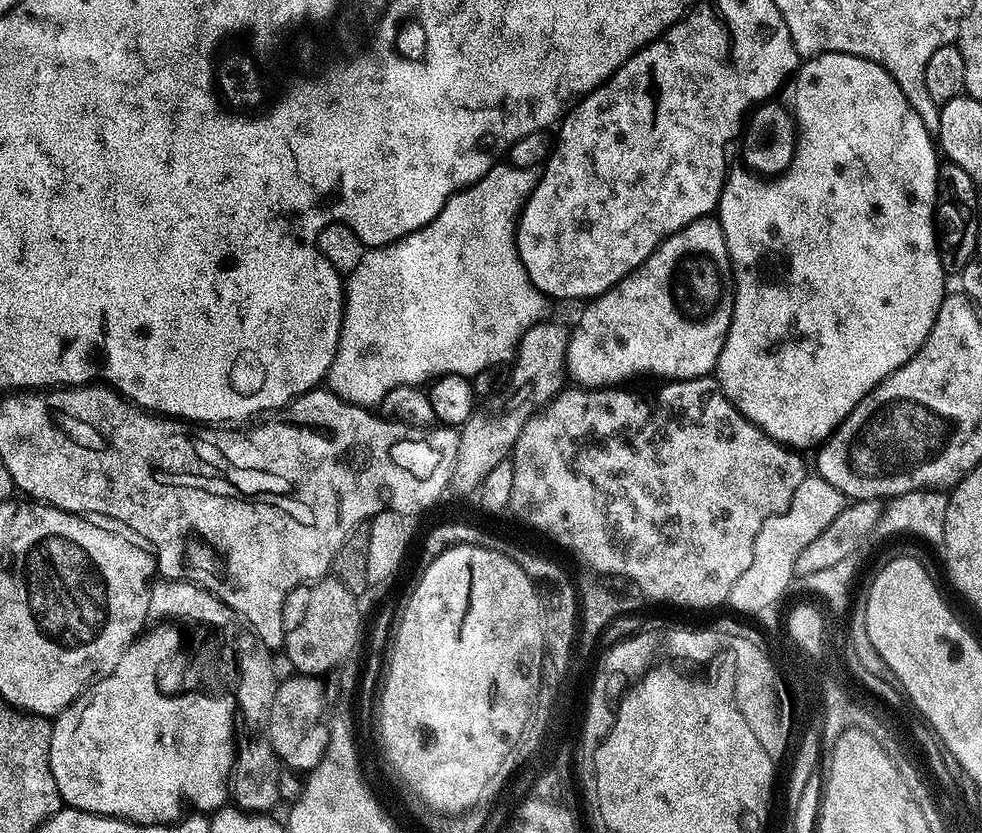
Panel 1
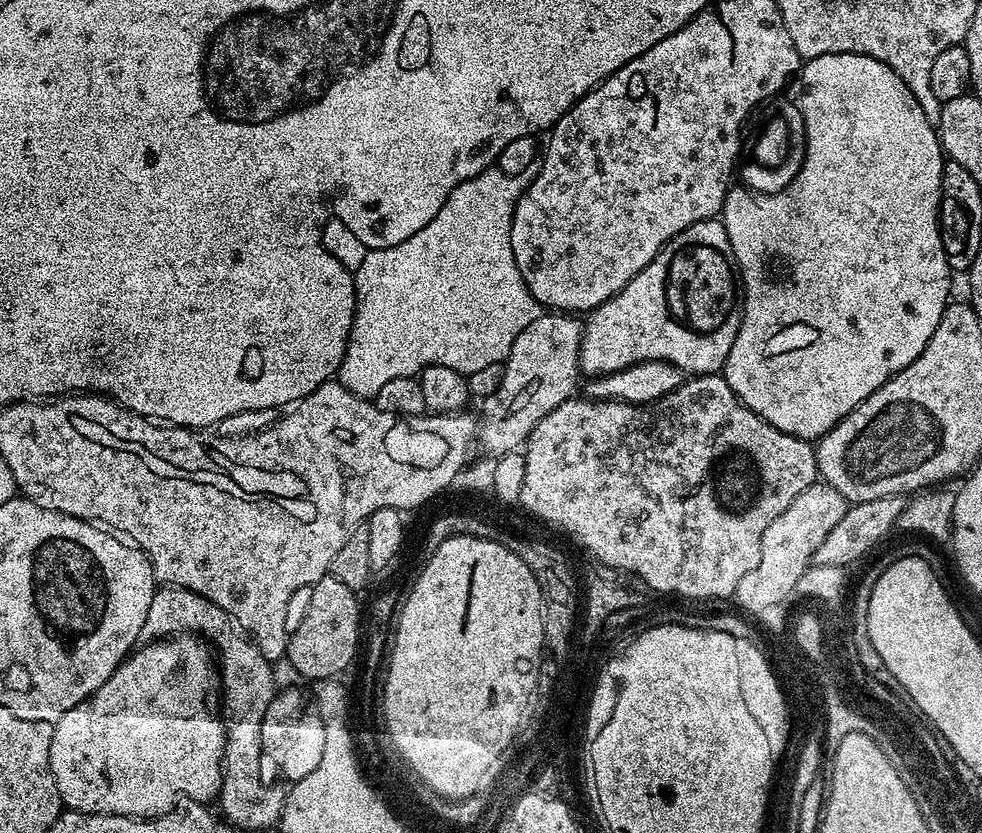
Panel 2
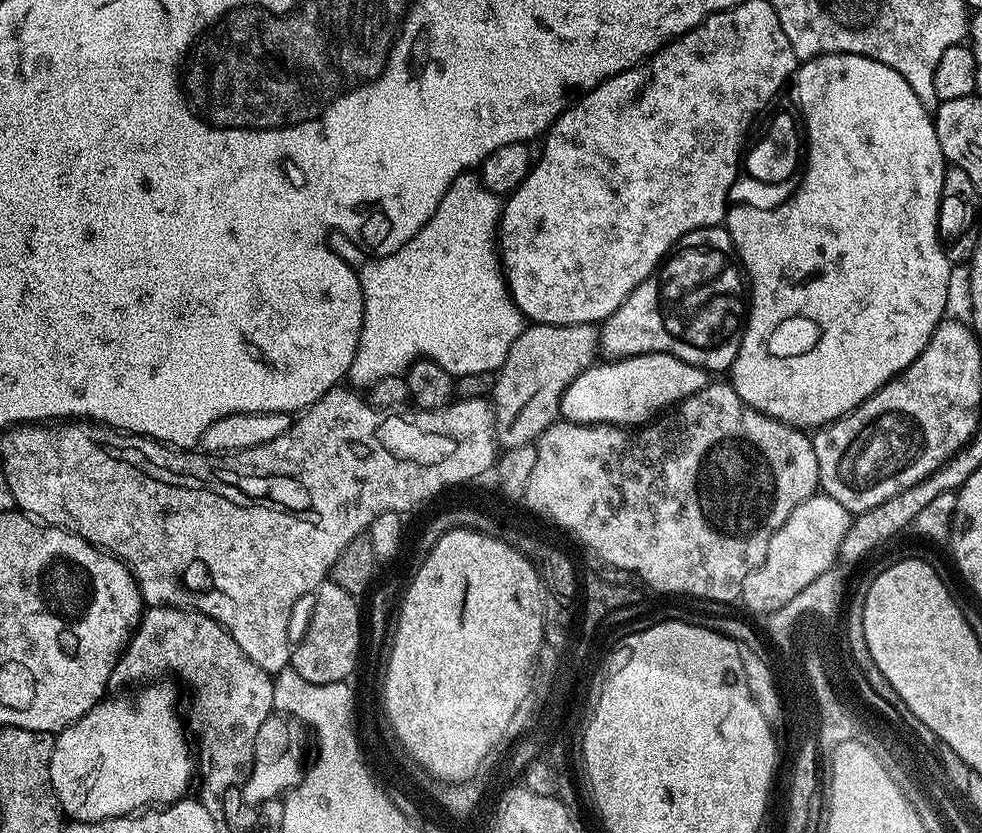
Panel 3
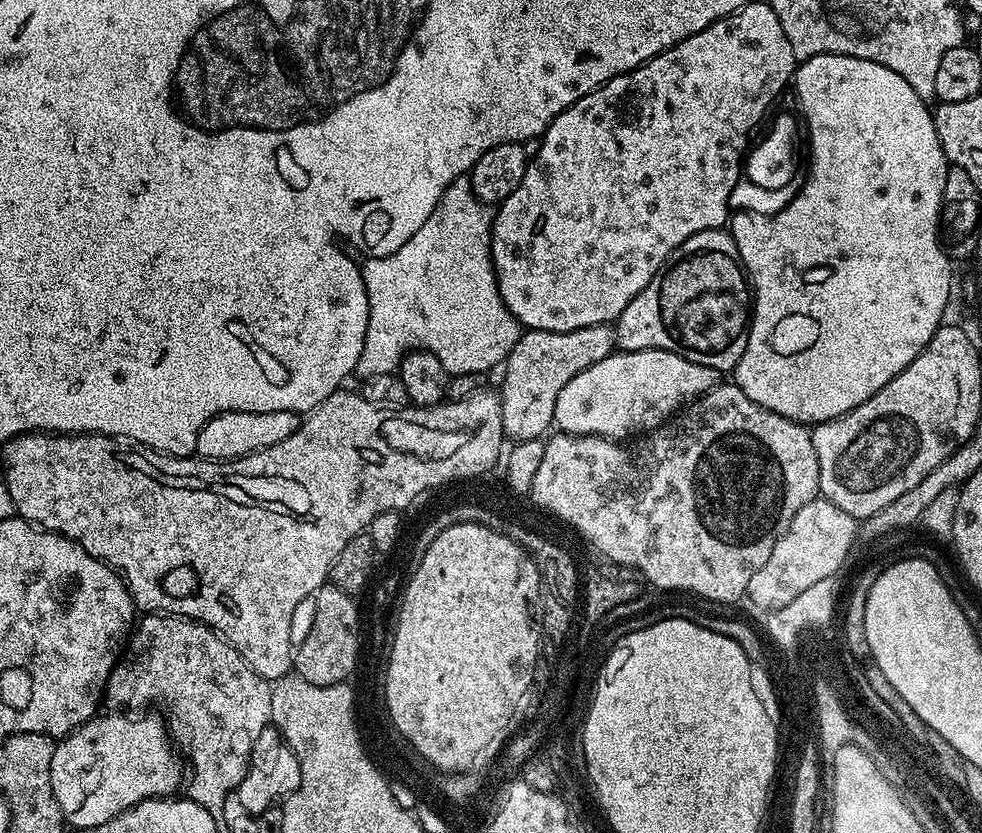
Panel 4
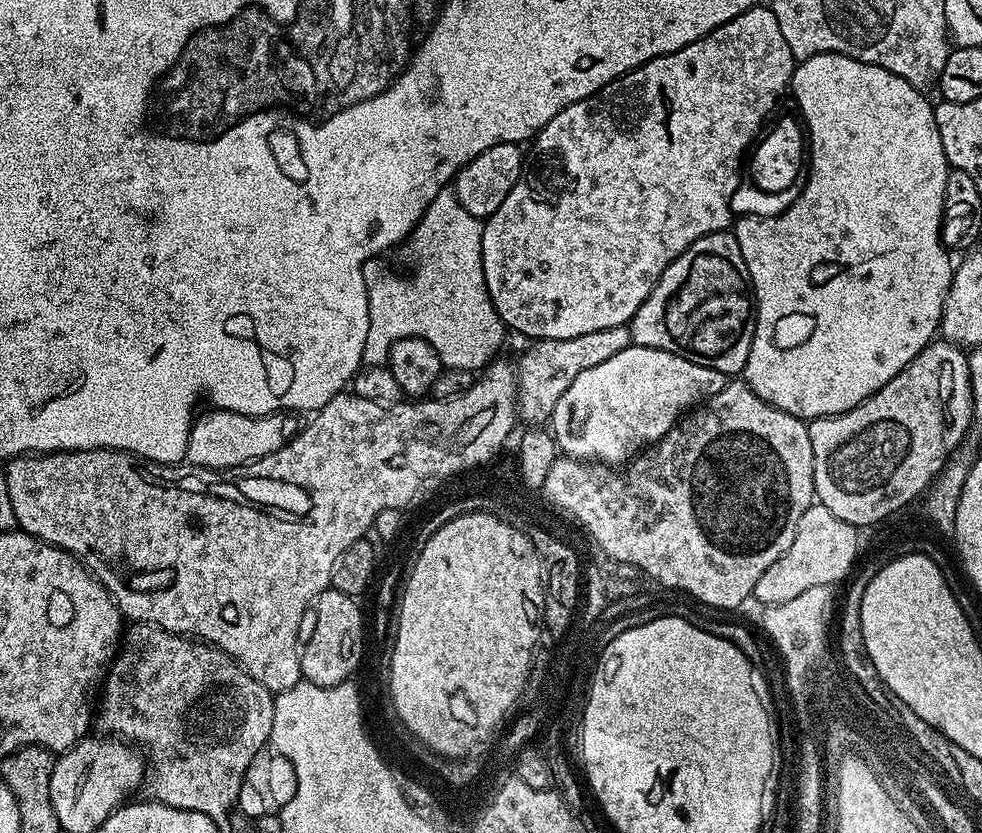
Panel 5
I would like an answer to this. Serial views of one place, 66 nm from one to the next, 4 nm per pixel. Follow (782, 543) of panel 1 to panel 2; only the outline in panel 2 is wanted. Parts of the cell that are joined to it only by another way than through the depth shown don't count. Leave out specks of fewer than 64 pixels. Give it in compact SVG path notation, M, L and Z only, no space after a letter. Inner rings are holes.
M817 482L811 484L770 526L766 526L766 534L762 534L762 554L758 554L758 566L742 578L736 587L735 603L745 608L743 611L764 612L775 604L783 605L791 597L795 583L808 571L818 546L822 545L827 534L846 514L850 507L849 501L844 499L838 490L828 484Z

